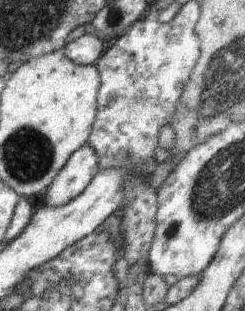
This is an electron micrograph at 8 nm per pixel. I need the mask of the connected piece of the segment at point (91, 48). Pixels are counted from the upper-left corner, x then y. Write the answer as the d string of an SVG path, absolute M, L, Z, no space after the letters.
M93 32L70 41L60 51L76 65L95 65L104 53L104 43L102 37Z

